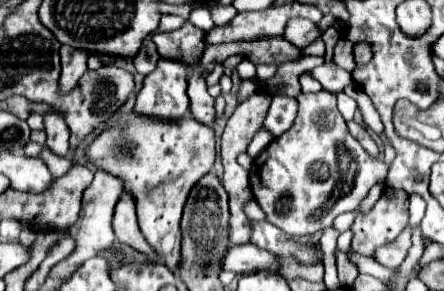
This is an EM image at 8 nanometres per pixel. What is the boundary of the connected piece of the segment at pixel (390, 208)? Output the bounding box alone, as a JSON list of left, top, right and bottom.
[351,188,409,256]

